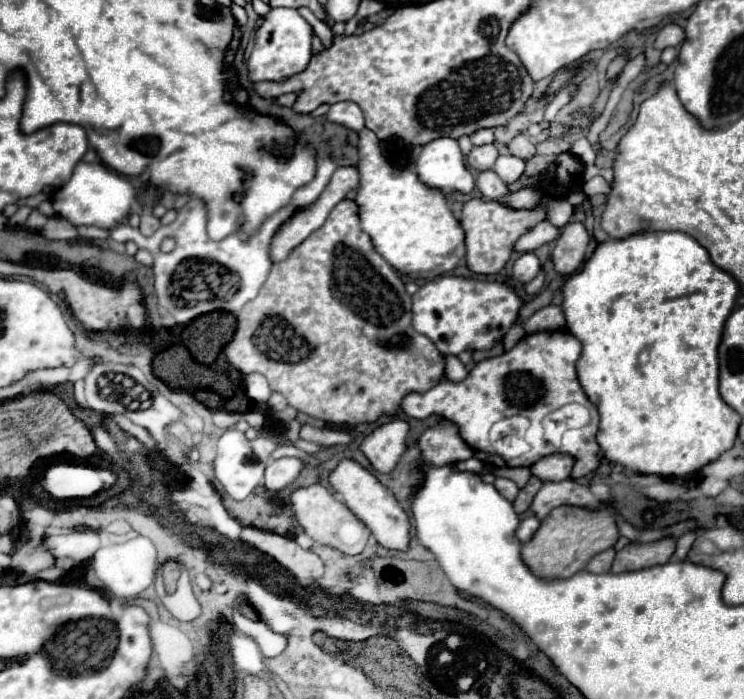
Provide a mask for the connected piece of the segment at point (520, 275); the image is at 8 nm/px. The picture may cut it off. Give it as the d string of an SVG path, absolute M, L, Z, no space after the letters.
M521 253L513 263L513 277L521 283L529 283L539 273L541 263L535 253Z

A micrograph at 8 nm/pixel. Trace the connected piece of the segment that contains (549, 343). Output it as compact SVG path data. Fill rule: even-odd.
M569 331L525 335L509 353L477 363L465 381L451 383L443 379L441 385L429 389L429 393L407 395L401 409L415 419L439 415L453 421L463 441L473 451L499 455L509 467L531 467L535 461L555 451L571 453L575 457L571 477L585 477L599 465L599 445L595 441L599 415L577 379L575 363L579 357L581 341ZM567 403L585 405L591 411L591 423L585 429L567 433L561 445L555 447L543 437L543 419Z

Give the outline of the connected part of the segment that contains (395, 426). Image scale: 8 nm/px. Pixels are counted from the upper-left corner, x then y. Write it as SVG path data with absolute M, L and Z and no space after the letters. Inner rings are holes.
M395 419L379 429L375 429L363 443L361 443L361 451L363 455L371 461L373 469L377 473L391 473L401 455L405 453L407 445L407 431L409 425L403 419Z

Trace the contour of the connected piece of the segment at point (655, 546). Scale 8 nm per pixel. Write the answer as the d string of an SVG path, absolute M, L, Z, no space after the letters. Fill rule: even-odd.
M667 537L655 543L629 543L623 547L613 561L611 571L613 573L623 573L623 571L637 571L653 565L663 565L671 559L675 551L675 539Z

